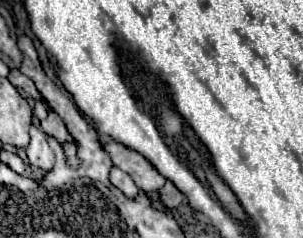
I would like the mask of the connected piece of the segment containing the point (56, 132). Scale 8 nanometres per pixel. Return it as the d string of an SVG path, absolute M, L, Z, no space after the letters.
M53 111L49 113L49 117L47 117L47 119L43 119L43 121L39 123L39 127L41 127L41 131L43 131L47 137L57 139L61 145L65 145L65 143L73 141L73 137L71 137L71 133L67 131L65 123L61 121L61 117L59 117L57 113L53 113Z

